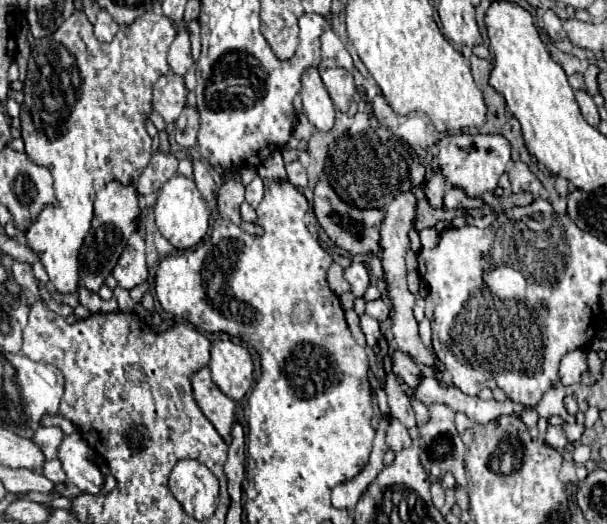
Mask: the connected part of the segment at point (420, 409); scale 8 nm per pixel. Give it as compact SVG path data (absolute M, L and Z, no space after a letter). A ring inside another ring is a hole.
M412 401L412 407L414 407L414 413L416 413L416 427L420 429L422 425L426 425L428 423L428 409L426 409L426 405L422 403L422 401Z

